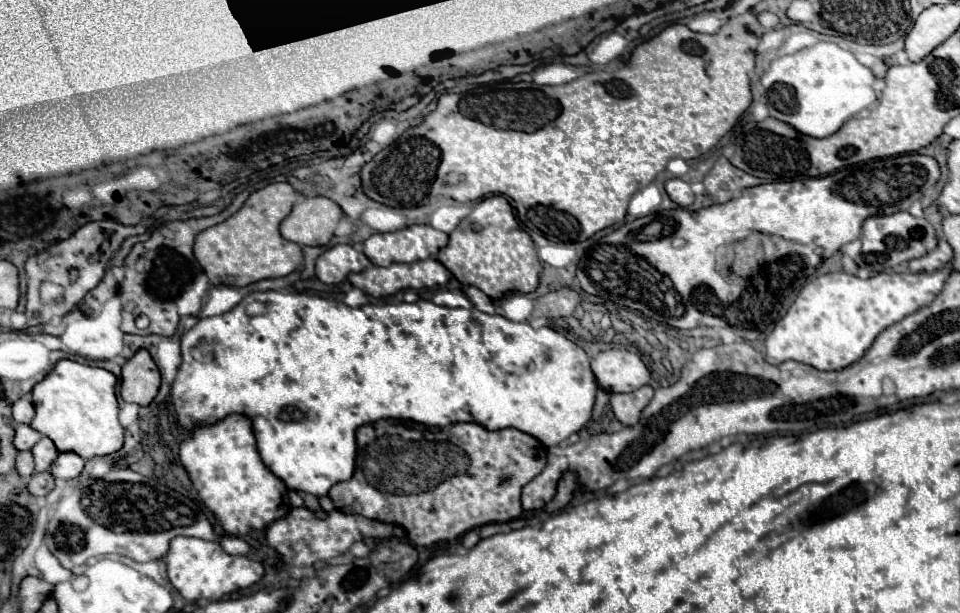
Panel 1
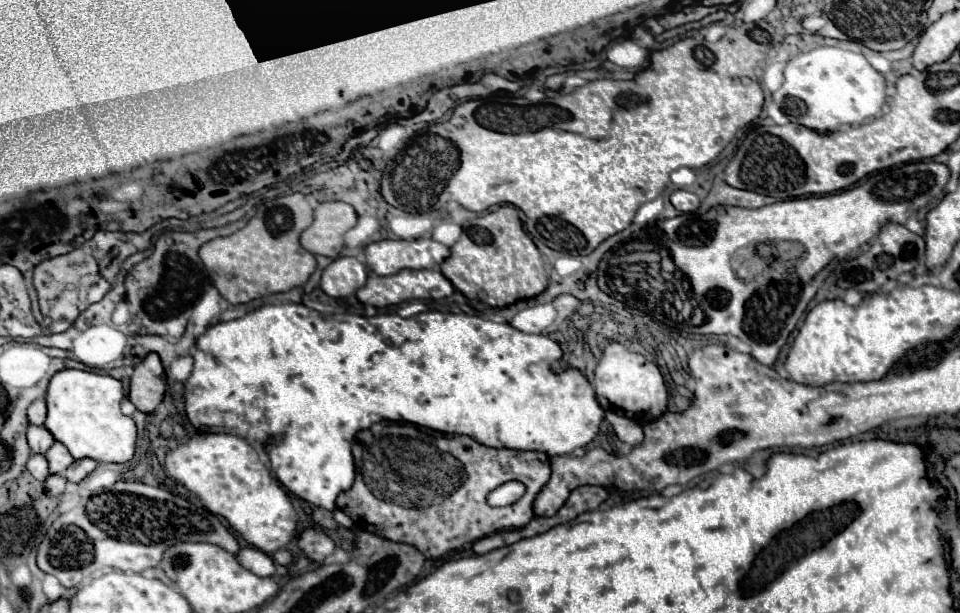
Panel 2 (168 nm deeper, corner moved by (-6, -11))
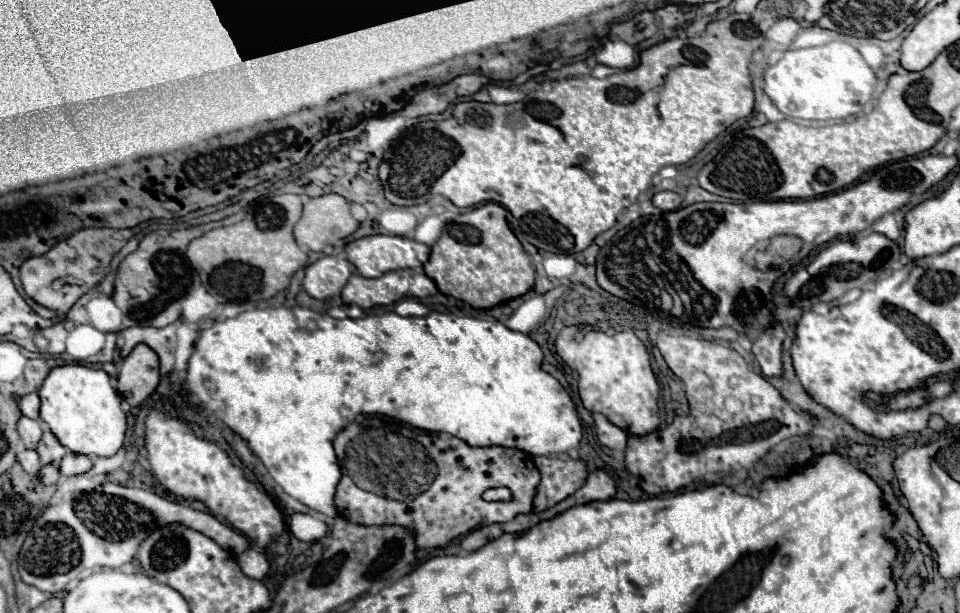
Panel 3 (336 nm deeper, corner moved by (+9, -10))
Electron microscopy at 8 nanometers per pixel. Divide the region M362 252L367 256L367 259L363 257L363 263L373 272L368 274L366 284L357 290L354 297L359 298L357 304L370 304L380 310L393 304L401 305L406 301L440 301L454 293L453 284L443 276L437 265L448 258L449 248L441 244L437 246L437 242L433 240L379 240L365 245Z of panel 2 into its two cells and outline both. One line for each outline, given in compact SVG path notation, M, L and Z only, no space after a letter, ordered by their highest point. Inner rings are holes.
M379 240L362 248L369 266L377 276L391 276L400 270L424 270L439 268L437 264L446 260L449 248L437 246L433 240Z
M439 268L436 269L424 269L424 270L400 270L397 274L391 276L377 276L377 274L369 273L366 284L362 288L357 290L355 299L359 298L357 304L370 304L377 309L386 308L386 306L401 305L406 301L422 300L444 300L447 297L451 297L454 293L454 287Z

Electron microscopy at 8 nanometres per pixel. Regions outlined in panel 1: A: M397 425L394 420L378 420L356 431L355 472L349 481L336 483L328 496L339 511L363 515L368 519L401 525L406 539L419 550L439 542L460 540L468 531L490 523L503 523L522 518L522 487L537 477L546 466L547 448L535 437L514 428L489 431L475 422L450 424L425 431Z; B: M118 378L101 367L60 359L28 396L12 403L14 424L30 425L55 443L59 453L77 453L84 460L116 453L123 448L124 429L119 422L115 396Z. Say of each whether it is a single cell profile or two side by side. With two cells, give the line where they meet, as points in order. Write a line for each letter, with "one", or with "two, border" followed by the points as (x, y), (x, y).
A: one
B: two, border (29, 395), (34, 408), (34, 415), (30, 420), (30, 424)

